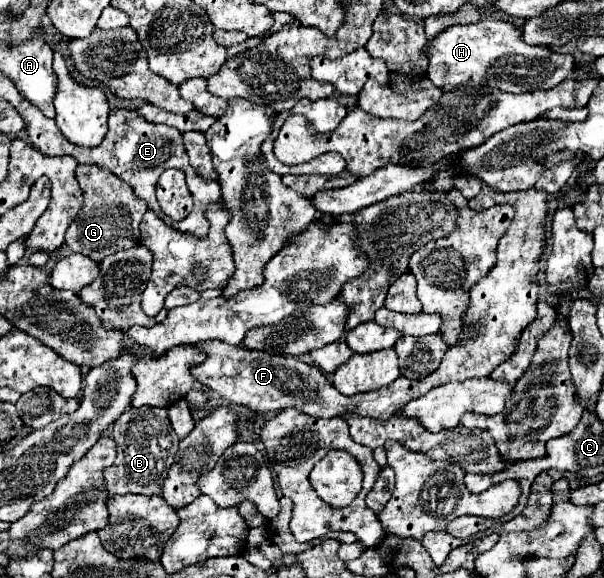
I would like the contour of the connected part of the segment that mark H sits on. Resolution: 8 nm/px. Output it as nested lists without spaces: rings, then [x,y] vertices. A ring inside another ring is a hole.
[[[485,18],[477,24],[449,26],[427,42],[429,56],[427,78],[443,90],[457,86],[487,84],[501,92],[521,94],[529,90],[549,90],[563,82],[573,72],[573,56],[557,54],[549,48],[529,46],[521,40],[521,30],[509,22]]]

